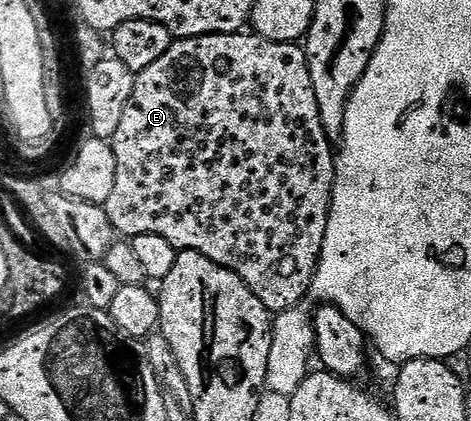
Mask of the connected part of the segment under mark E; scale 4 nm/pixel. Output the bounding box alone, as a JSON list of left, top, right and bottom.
[103,31,336,314]

